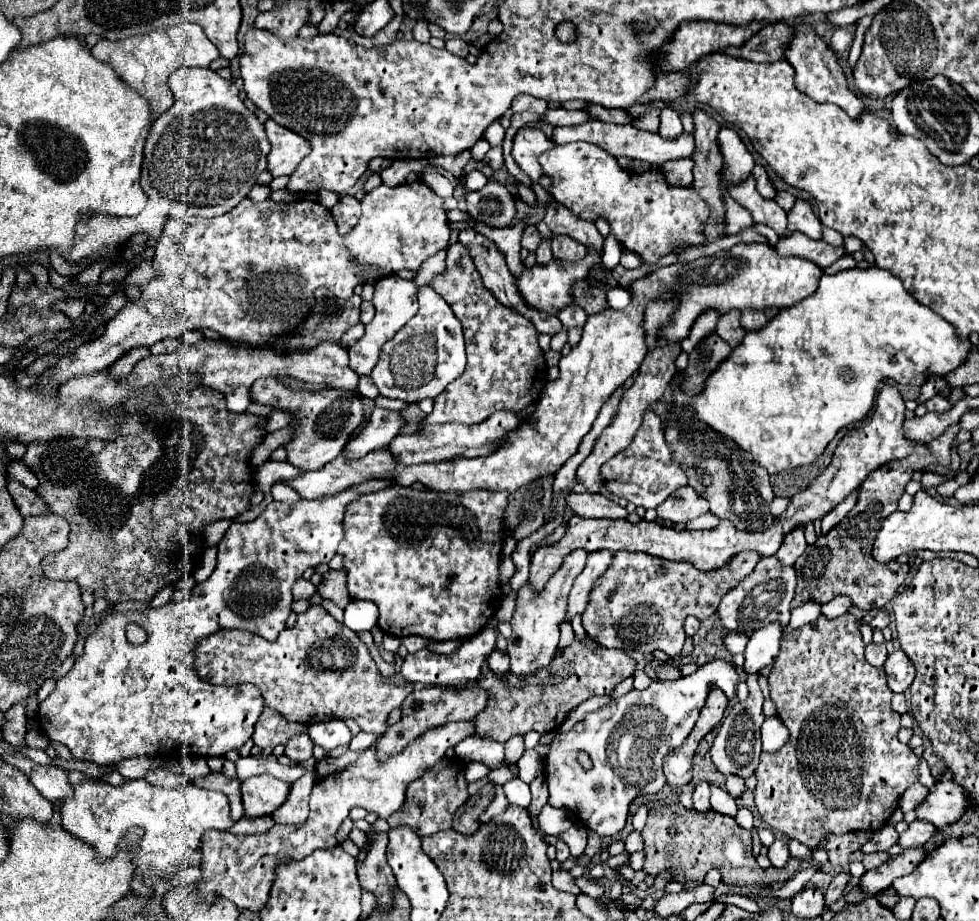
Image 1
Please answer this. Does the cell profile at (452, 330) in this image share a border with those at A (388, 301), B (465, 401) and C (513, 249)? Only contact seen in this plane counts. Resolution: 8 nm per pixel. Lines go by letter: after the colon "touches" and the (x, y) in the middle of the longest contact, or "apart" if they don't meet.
A: touches (401, 327)
B: touches (462, 333)
C: apart

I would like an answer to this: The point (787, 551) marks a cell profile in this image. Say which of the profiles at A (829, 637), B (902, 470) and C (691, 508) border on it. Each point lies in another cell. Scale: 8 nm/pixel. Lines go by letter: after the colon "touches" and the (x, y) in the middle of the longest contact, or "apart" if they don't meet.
A: apart
B: touches (801, 555)
C: apart

